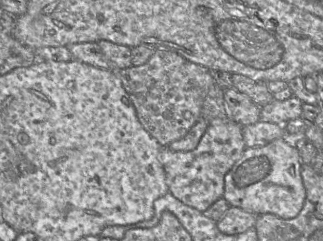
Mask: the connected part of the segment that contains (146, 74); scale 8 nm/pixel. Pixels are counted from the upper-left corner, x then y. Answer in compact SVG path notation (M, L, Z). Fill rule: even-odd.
M155 49L150 59L139 66L116 70L125 91L134 105L139 122L161 146L183 138L201 116L201 107L210 87L214 84L211 71L192 63L170 50Z

